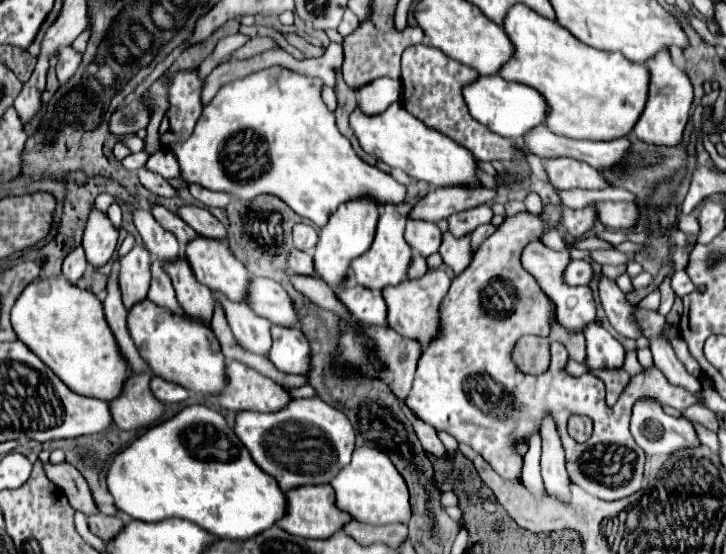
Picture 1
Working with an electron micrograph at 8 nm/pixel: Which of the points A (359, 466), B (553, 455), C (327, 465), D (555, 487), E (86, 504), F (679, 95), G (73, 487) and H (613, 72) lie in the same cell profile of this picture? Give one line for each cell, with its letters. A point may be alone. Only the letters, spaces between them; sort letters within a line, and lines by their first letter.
A
B D
C
E G
F
H

